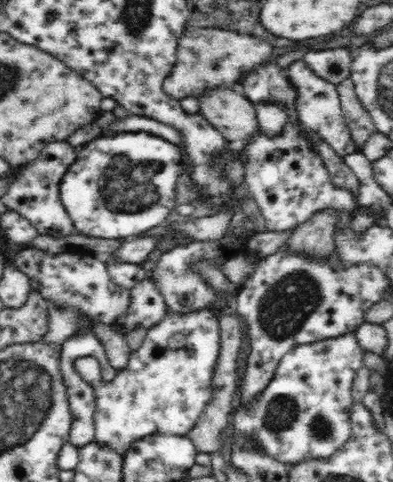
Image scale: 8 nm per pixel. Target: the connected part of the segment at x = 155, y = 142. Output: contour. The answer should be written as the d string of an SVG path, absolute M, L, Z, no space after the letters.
M144 132L113 134L116 136L100 136L81 146L78 157L67 166L59 181L60 200L79 235L108 239L136 237L183 212L175 200L177 182L182 182L182 175L190 177L192 171L186 148Z

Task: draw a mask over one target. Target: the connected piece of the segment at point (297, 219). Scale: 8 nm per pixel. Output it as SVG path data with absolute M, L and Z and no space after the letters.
M286 122L280 136L269 138L260 132L250 143L241 145L246 153L245 183L255 199L264 227L268 231L286 232L306 223L316 212L333 208L339 212L354 210L356 198L348 188L338 188L322 158L310 147L309 136L294 122Z

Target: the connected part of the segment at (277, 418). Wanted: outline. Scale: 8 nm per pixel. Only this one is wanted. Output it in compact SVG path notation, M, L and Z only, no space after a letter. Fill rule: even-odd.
M352 333L327 337L326 340L308 341L292 348L280 360L266 388L234 414L233 436L243 436L253 442L253 450L258 451L258 454L270 455L270 458L287 466L308 462L310 459L332 457L352 438L354 427L351 412L356 403L352 399L352 382L356 378L356 372L363 366L365 351Z

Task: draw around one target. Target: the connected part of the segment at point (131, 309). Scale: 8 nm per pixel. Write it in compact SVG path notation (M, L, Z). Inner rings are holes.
M146 278L130 288L127 307L115 316L111 326L124 336L138 326L150 330L165 318L167 310L156 283Z

